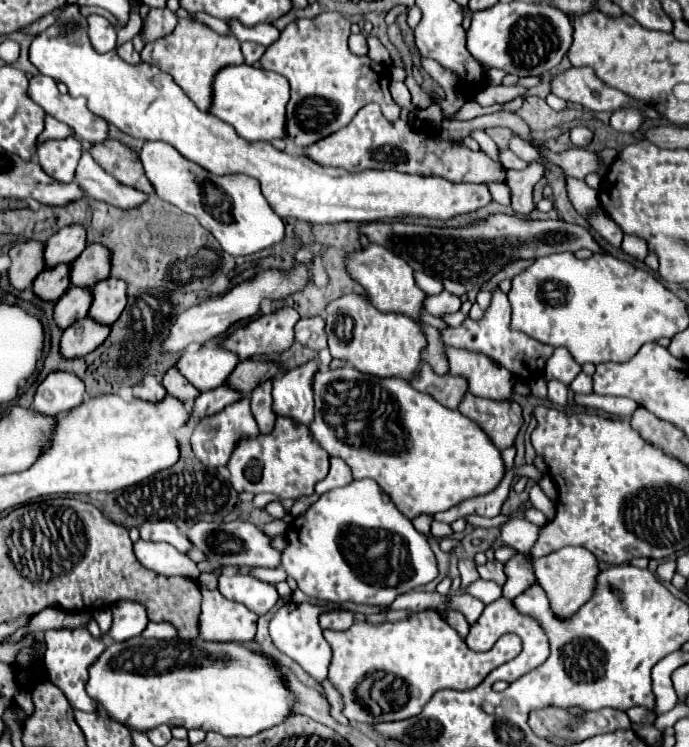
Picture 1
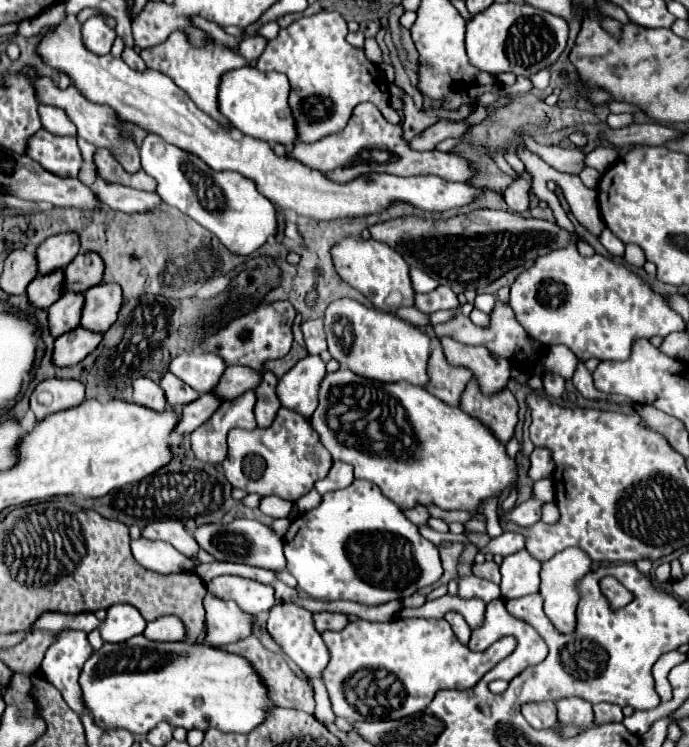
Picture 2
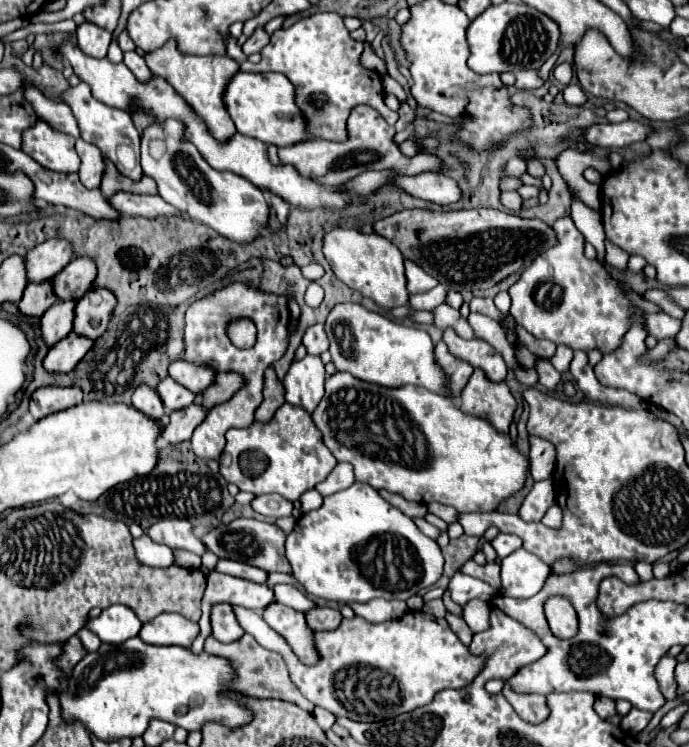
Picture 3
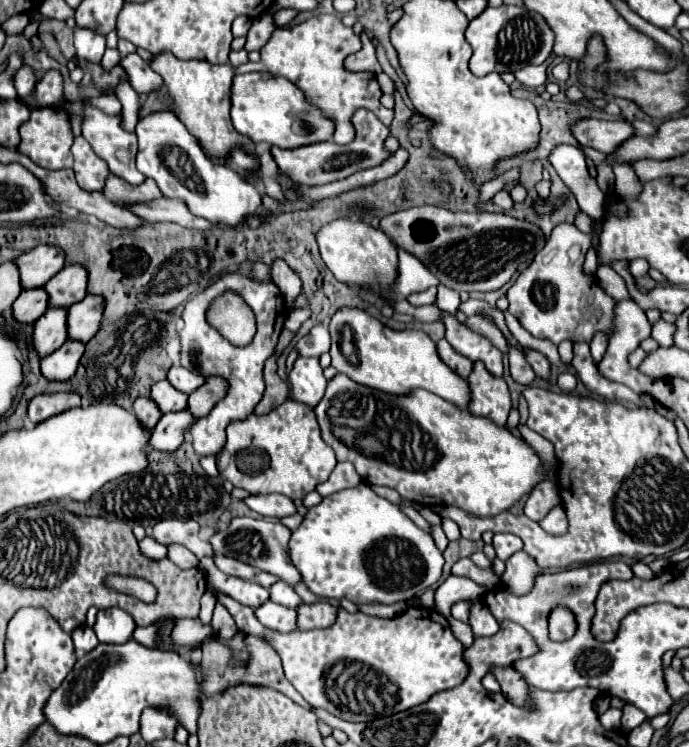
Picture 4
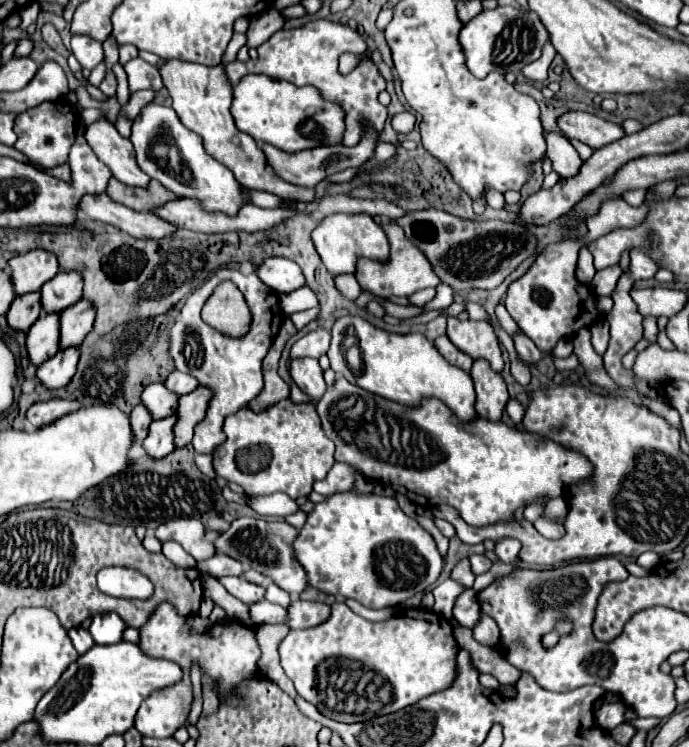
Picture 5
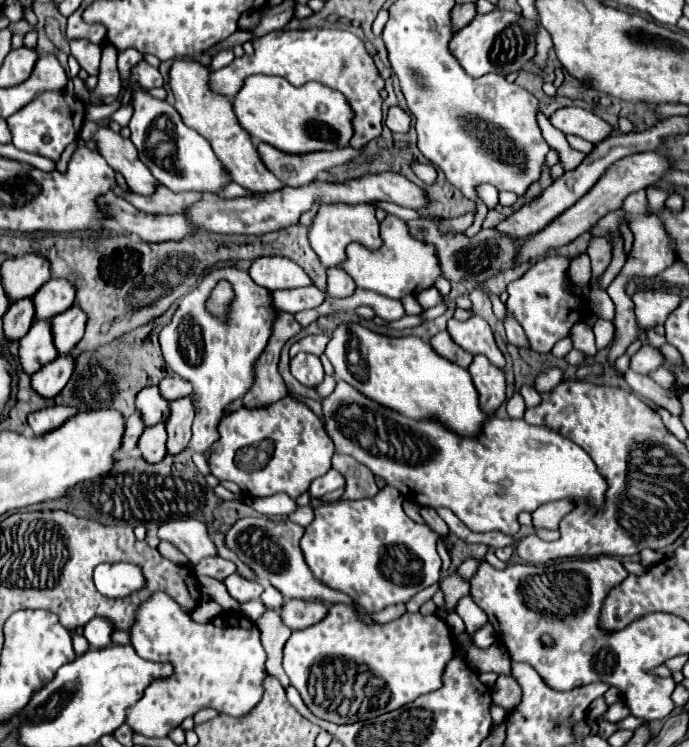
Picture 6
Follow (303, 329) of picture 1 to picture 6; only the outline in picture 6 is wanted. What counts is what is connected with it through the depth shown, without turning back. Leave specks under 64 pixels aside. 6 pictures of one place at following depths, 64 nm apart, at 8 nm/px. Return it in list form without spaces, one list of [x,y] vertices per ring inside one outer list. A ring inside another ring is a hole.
[[[316,334],[316,336],[306,336],[302,340],[298,340],[289,350],[290,358],[294,358],[298,352],[312,352],[316,356],[322,356],[328,344],[328,336],[326,334]]]

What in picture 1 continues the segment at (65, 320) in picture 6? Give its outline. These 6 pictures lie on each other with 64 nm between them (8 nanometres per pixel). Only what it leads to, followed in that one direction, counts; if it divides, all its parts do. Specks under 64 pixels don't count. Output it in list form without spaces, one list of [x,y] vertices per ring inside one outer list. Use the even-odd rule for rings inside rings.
[[[106,278],[92,288],[92,304],[88,318],[98,324],[112,326],[126,306],[126,284],[116,278]]]

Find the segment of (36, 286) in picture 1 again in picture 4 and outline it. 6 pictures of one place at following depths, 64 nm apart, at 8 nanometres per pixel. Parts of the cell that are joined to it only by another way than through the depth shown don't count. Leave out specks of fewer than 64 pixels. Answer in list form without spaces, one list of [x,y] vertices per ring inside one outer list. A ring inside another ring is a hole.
[[[44,288],[34,290],[22,290],[16,302],[12,304],[12,314],[16,322],[22,324],[34,324],[38,316],[42,316],[48,310],[48,296]]]

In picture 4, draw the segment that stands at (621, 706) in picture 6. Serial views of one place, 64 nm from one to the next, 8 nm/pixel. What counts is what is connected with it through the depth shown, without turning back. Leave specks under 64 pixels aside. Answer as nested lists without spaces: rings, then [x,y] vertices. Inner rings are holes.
[[[608,708],[608,712],[602,712],[598,716],[600,724],[604,724],[606,730],[618,730],[620,728],[620,718],[622,718],[622,710],[620,708]]]

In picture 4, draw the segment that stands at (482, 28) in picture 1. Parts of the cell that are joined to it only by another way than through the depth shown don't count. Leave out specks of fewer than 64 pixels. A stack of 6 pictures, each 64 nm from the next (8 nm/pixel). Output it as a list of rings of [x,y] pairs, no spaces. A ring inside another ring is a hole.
[[[498,6],[486,8],[476,16],[466,28],[466,42],[472,46],[470,70],[474,76],[486,76],[490,72],[516,72],[526,64],[540,64],[552,52],[552,30],[544,18],[536,12],[530,12],[524,6]]]

